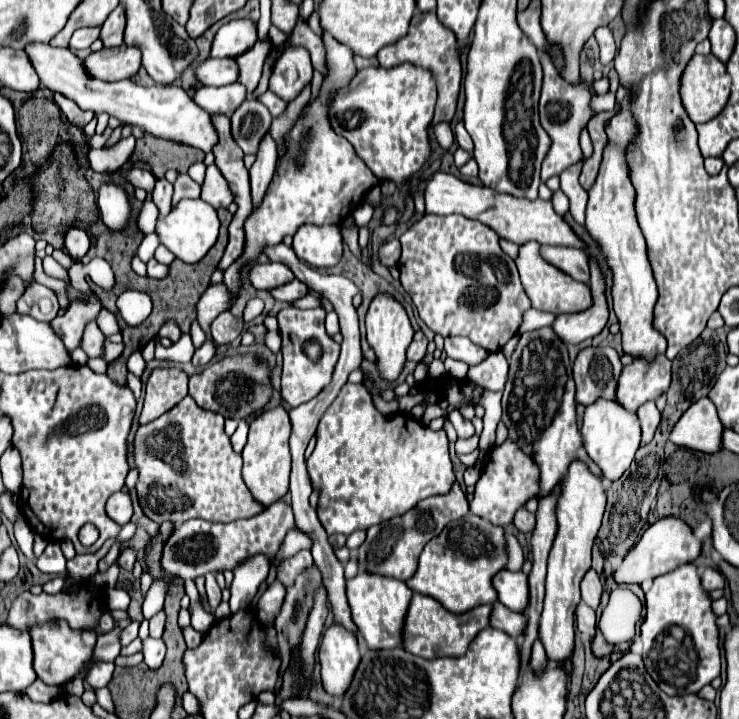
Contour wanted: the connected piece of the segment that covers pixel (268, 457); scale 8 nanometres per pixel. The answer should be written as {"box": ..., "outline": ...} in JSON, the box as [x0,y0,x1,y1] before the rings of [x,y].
{"box":[243,406,291,508],"outline":[[[281,406],[263,412],[249,426],[249,440],[243,448],[243,482],[251,490],[253,498],[265,508],[281,500],[289,492],[289,472],[291,472],[289,434],[291,434],[289,414]]]}

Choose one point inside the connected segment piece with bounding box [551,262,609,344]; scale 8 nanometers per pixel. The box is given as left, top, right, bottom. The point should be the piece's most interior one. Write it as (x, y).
(573, 328)

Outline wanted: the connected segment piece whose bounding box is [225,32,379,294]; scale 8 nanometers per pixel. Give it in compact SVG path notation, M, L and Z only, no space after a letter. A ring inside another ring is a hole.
M323 34L323 44L327 48L329 74L323 80L319 96L305 106L295 128L287 136L287 156L277 164L277 172L267 188L267 194L245 222L247 244L243 256L225 270L225 282L233 294L239 294L239 270L247 260L255 260L265 246L279 244L285 234L295 234L301 224L341 224L353 210L363 202L365 194L379 184L365 162L353 152L353 146L339 134L333 132L327 120L327 100L335 88L345 86L357 72L353 64L353 52L339 44L333 36Z

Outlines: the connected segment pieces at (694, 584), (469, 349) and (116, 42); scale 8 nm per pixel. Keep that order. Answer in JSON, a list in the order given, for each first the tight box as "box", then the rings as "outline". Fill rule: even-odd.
[{"box":[641,564,721,696],"outline":[[[683,564],[673,572],[655,578],[653,588],[645,594],[645,620],[641,624],[643,638],[643,662],[649,676],[667,696],[697,694],[705,684],[721,672],[721,652],[719,652],[719,632],[715,624],[715,614],[711,610],[711,600],[701,586],[699,570],[693,564]]]},{"box":[443,336,489,366],"outline":[[[451,336],[451,338],[445,338],[445,346],[443,350],[447,352],[449,358],[455,358],[455,360],[463,360],[467,362],[469,366],[475,366],[479,362],[483,362],[489,352],[483,350],[481,346],[473,344],[469,338],[465,336]]]},{"box":[101,6,125,48],"outline":[[[117,6],[101,26],[103,46],[105,48],[121,46],[123,44],[123,30],[125,30],[125,12],[123,12],[123,6]]]}]

